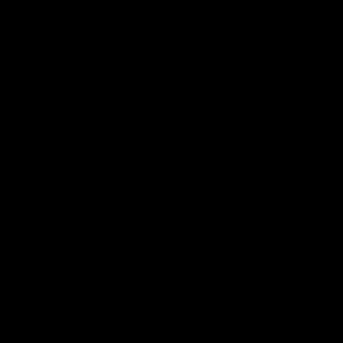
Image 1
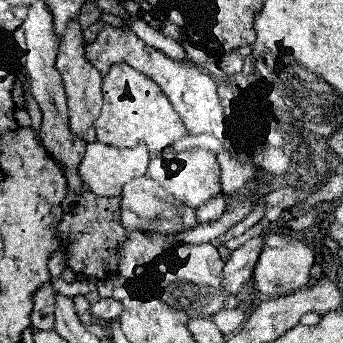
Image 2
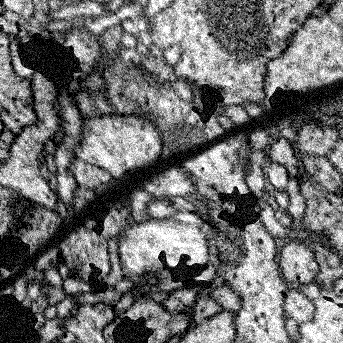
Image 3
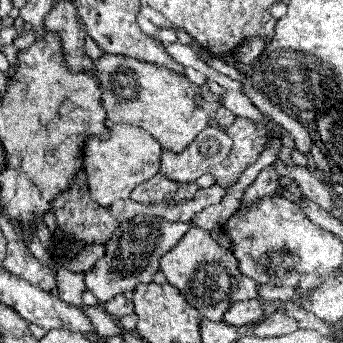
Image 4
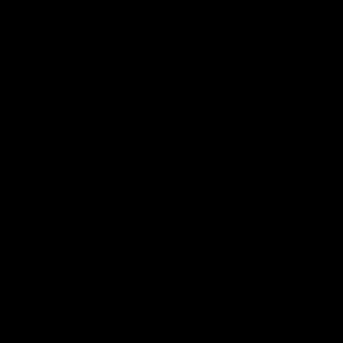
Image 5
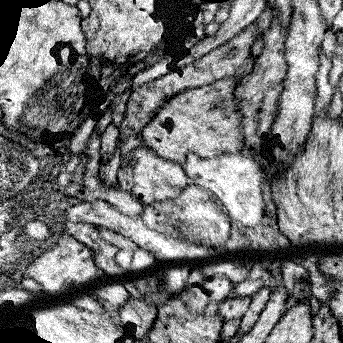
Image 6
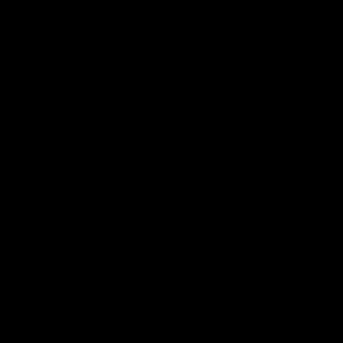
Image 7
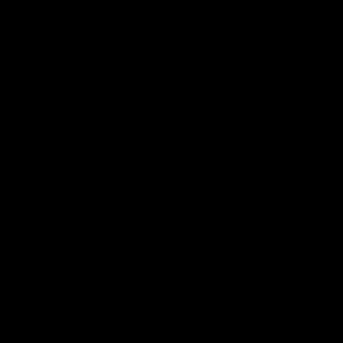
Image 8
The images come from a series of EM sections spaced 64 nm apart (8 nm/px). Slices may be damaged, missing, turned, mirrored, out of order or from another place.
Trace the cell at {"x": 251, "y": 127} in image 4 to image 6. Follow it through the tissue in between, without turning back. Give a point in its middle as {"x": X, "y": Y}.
{"x": 108, "y": 143}

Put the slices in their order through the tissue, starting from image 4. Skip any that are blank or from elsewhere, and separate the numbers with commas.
4, 6, 2, 3

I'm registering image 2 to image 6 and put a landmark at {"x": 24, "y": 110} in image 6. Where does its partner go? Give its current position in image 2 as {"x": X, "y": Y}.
{"x": 328, "y": 82}

